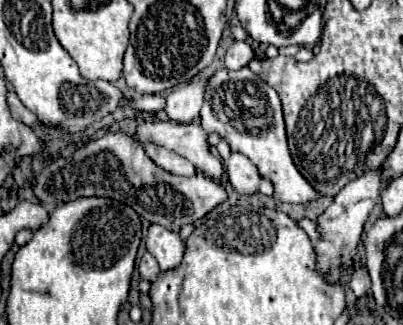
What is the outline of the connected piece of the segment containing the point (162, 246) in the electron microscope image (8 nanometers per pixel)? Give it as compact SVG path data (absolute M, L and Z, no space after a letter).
M150 225L146 237L146 249L156 257L162 271L180 265L184 255L184 243L176 231L164 229L162 225Z

